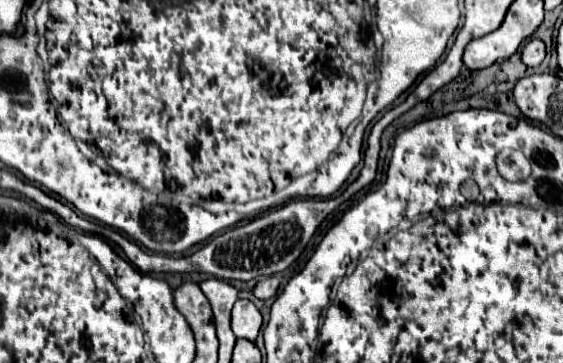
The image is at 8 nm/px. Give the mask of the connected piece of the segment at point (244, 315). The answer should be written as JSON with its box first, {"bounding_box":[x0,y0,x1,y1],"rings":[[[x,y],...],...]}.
{"bounding_box":[232,300,262,340],"rings":[[[236,300],[232,308],[232,332],[236,338],[256,340],[262,326],[262,316],[250,300]]]}

